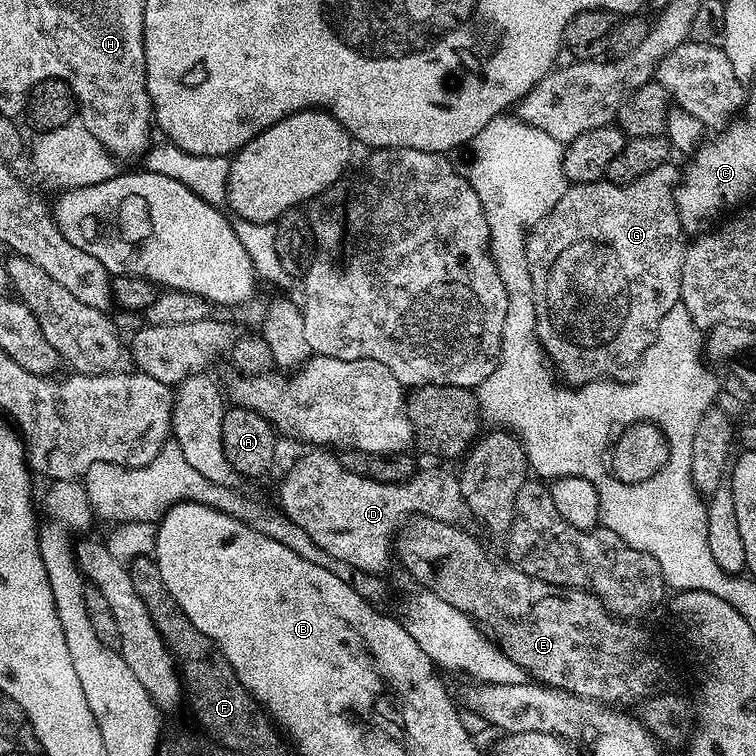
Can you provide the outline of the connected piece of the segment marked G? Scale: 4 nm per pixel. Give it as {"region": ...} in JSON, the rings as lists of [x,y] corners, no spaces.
{"region":[[[669,162],[642,174],[629,184],[613,184],[611,180],[595,180],[589,184],[574,184],[565,187],[562,198],[550,210],[550,214],[539,225],[538,230],[532,230],[526,236],[526,262],[530,266],[530,278],[534,282],[534,306],[536,307],[536,337],[544,355],[548,357],[555,375],[565,385],[579,386],[595,380],[614,380],[623,377],[624,371],[635,369],[644,357],[645,350],[654,342],[658,322],[670,311],[670,306],[680,303],[680,279],[682,278],[682,262],[686,251],[686,233],[680,225],[678,206],[676,205],[676,185],[682,179],[681,169]]]}

